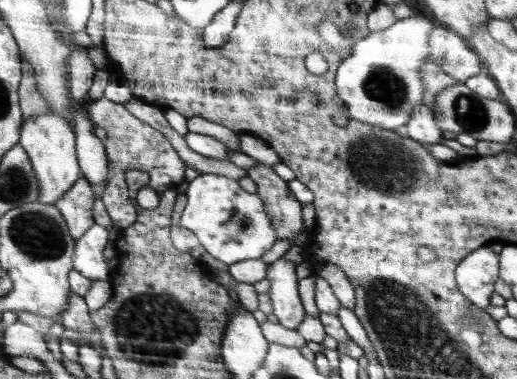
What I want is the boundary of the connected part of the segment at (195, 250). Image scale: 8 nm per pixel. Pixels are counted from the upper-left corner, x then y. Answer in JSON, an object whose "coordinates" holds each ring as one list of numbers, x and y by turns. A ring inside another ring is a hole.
{"coordinates":[[184,192,180,194,178,201,175,202,175,206,173,206,169,230,169,238,171,239,173,247,181,252,193,255,193,258,197,261,205,262,206,266,209,266,209,269,217,269,221,271,227,270,227,264,212,258,204,249,204,246,200,243,196,234,193,234,193,232,186,228,181,228,180,218,183,216,187,202,188,198]]}

